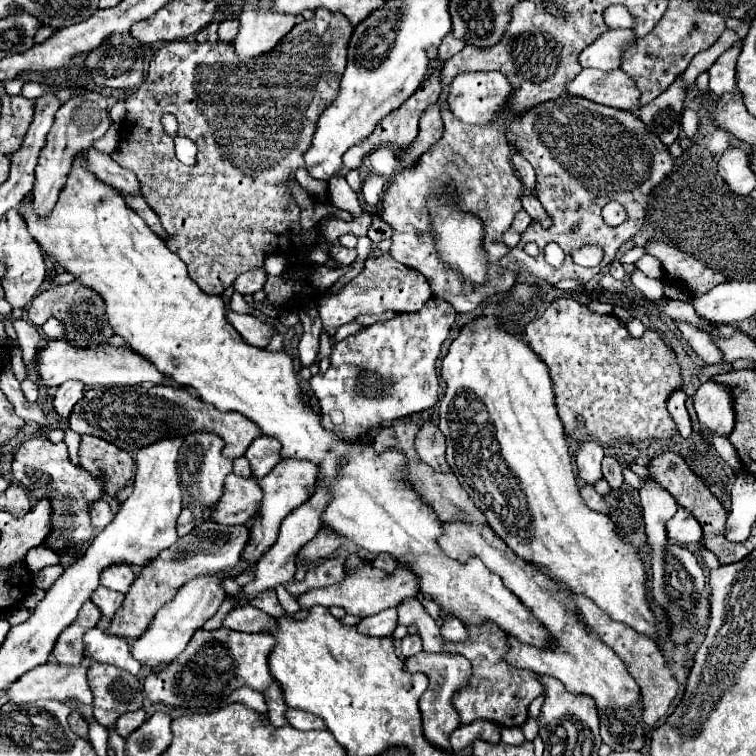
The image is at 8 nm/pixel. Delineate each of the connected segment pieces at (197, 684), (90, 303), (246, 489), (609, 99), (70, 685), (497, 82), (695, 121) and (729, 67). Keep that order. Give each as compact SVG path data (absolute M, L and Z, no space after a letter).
M217 628L217 630L197 630L187 648L171 666L151 672L145 678L145 692L151 702L163 702L171 706L181 706L181 708L209 708L217 706L225 696L229 696L233 690L241 686L249 686L257 692L265 692L273 684L273 676L269 670L269 654L275 648L275 638L271 634L261 632L261 634L247 634L247 632L235 632L229 628Z
M79 282L53 286L53 288L41 292L33 300L33 304L29 306L27 314L29 314L29 320L35 326L43 326L45 318L49 318L49 316L59 318L67 328L67 340L73 342L75 346L99 346L99 344L109 342L109 338L113 336L113 330L107 324L107 314L105 314L103 300L93 290L87 290L85 286L79 286Z
M229 474L223 500L219 500L219 506L215 506L215 510L211 510L207 516L223 524L247 524L253 516L257 516L261 498L263 490L255 478Z
M621 68L613 72L581 70L573 80L567 82L567 94L619 110L639 110L639 90L633 78Z
M49 660L43 666L37 666L35 670L29 670L27 674L23 674L19 680L15 680L5 692L9 696L9 702L17 702L17 704L25 704L25 702L37 702L37 700L59 700L65 702L69 698L79 700L81 704L91 704L93 702L93 694L87 686L87 662L83 662L77 668L69 668L69 666L59 666L57 662Z
M463 72L451 82L447 104L461 122L483 124L503 110L507 94L511 86L503 74Z
M697 113L688 114L688 121L683 121L683 114L682 114L682 128L685 135L688 138L692 138L698 130L699 126L699 116Z
M731 46L723 52L709 70L709 98L719 100L723 94L737 94L737 80L735 80L735 66L739 48Z

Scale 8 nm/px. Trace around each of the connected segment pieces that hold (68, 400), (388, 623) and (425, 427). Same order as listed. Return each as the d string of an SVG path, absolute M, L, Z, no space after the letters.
M69 380L69 382L61 384L57 388L57 394L55 394L55 400L53 400L55 412L59 416L67 418L73 410L73 404L77 404L83 398L83 392L85 392L85 384L79 382L79 380Z
M395 608L367 616L357 624L357 632L365 636L391 636L395 630Z
M425 420L419 426L419 432L415 434L415 452L417 452L417 456L425 464L435 468L437 472L449 474L451 468L445 460L445 446L447 446L447 440L445 440L443 432L439 430L439 426L431 420Z

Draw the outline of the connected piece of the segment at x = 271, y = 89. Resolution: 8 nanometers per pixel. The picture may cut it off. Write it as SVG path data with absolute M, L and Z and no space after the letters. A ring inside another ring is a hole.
M317 10L315 12L315 18L313 20L305 20L301 24L297 24L289 34L287 38L283 38L283 42L279 44L279 50L273 50L271 54L265 54L263 58L255 58L255 62L239 62L235 58L235 52L233 52L233 46L231 44L221 44L221 42L205 42L205 44L199 44L199 42L171 42L171 44L163 44L151 58L149 62L149 70L147 70L147 76L143 80L143 84L125 100L125 108L127 108L127 116L125 116L125 122L121 126L121 138L119 138L119 144L117 148L111 152L111 158L117 160L121 166L129 168L135 172L135 176L139 178L141 186L143 186L143 198L147 204L151 204L153 210L157 210L157 216L163 224L163 228L169 232L169 242L167 246L187 264L189 268L189 276L201 286L203 292L207 294L223 294L237 276L245 274L245 272L251 272L251 270L259 270L259 268L265 268L265 260L269 254L285 254L285 258L289 260L289 266L295 268L295 270L305 270L303 266L307 266L307 270L311 270L311 260L309 260L309 254L315 250L315 248L321 248L323 252L329 252L331 250L331 244L325 240L323 236L323 228L321 224L335 218L333 214L325 216L321 222L317 222L311 230L303 230L301 226L301 206L297 204L289 184L291 184L291 178L295 176L297 168L305 168L305 152L311 148L311 140L313 140L313 134L315 134L315 128L317 128L317 120L319 116L323 114L323 110L327 106L333 104L333 100L337 98L339 94L339 84L341 84L341 76L345 72L345 64L347 64L347 42L351 38L351 30L353 30L353 24L347 22L347 18L343 18L343 14L331 14L329 10ZM165 112L171 112L177 116L179 120L179 136L185 136L189 140L195 142L197 146L197 162L193 166L183 166L177 156L175 156L175 144L173 144L173 138L169 138L165 132L163 132L163 126L161 126L161 114Z

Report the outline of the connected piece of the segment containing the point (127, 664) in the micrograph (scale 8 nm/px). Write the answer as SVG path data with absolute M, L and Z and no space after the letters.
M99 626L85 632L83 644L85 644L85 658L89 658L89 660L113 664L129 674L137 674L141 668L139 662L135 662L135 658L131 658L129 640L115 636L115 634L107 634Z

